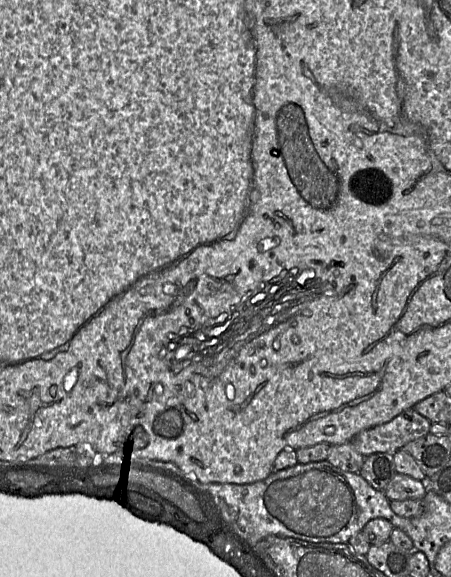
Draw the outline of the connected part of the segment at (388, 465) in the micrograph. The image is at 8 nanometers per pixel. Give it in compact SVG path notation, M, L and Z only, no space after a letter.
M374 453L364 456L364 463L359 474L376 490L385 491L397 471L394 465L394 454Z

